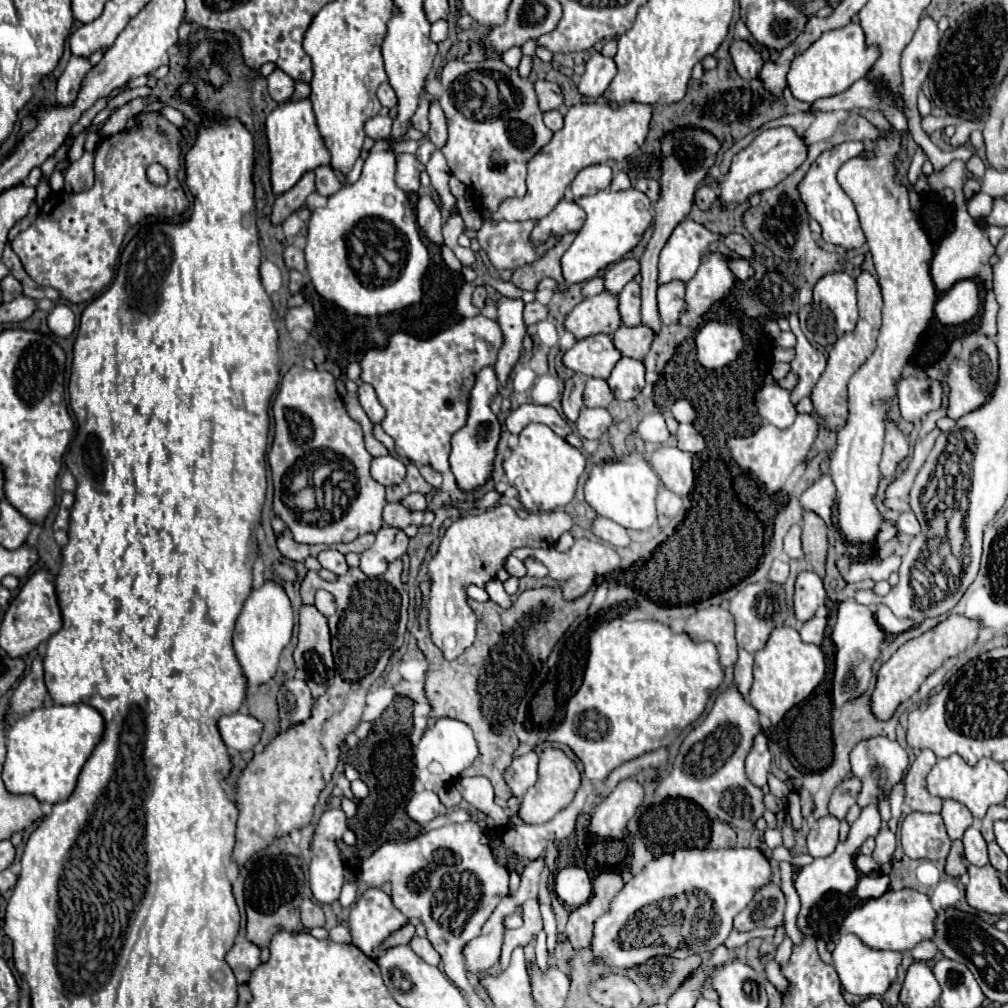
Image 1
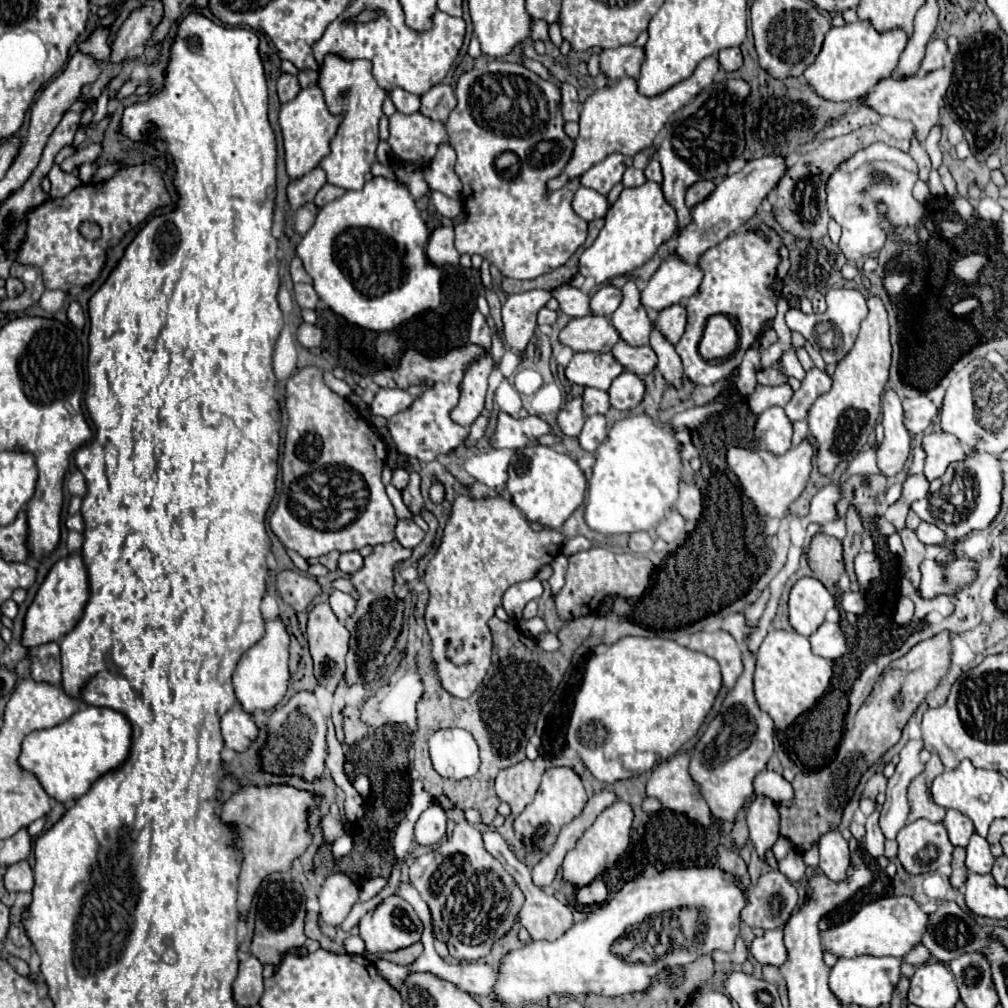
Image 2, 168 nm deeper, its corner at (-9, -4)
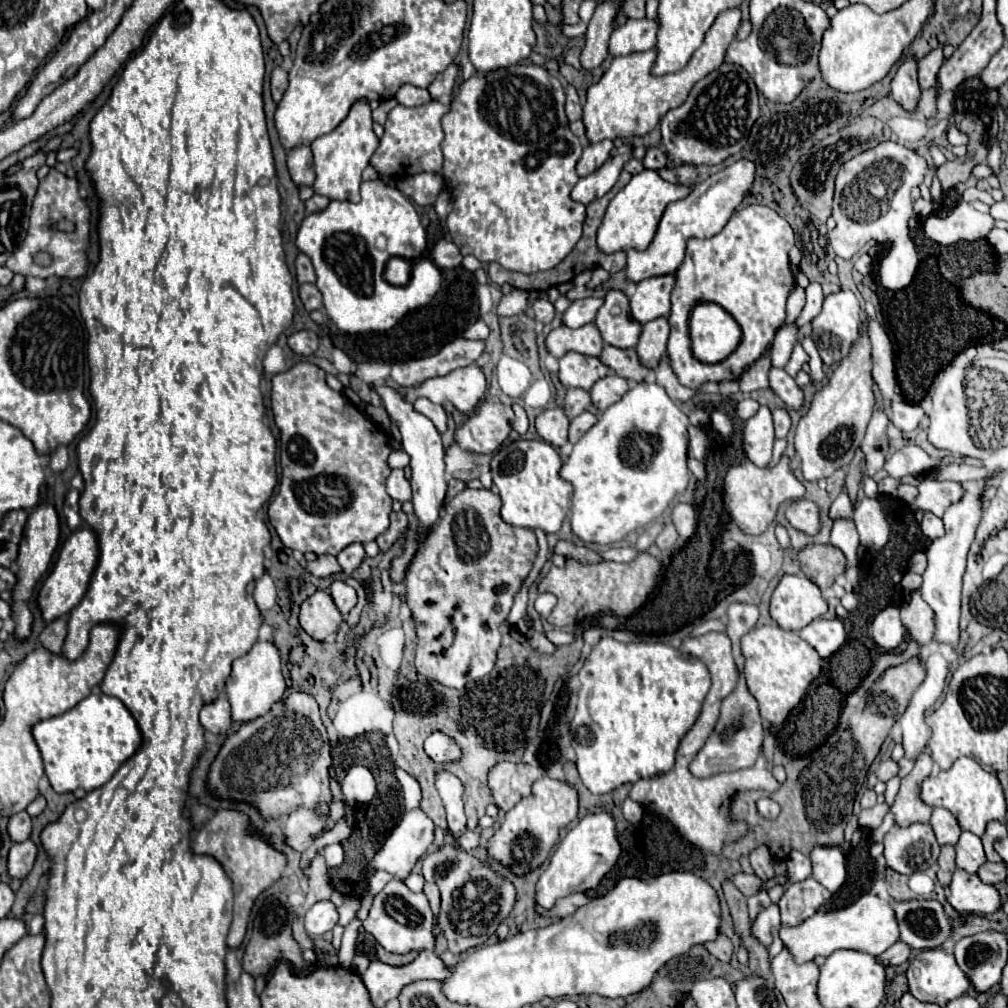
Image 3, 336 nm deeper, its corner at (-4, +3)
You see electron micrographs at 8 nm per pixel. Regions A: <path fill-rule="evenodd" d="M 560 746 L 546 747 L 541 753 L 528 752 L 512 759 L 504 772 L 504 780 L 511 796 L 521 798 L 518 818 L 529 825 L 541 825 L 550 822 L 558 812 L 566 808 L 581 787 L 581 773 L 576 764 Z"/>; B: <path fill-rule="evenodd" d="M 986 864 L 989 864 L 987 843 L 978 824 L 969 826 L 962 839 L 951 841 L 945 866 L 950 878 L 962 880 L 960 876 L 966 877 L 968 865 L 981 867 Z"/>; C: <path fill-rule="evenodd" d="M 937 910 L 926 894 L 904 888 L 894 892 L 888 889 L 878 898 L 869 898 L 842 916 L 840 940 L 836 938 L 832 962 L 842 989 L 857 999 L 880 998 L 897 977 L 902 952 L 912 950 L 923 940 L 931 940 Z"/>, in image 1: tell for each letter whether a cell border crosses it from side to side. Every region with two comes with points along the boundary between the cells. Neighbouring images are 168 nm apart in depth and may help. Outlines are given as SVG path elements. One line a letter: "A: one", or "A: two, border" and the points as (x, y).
A: two, border (539, 753), (535, 781), (523, 794), (522, 798)
B: two, border (961, 839), (963, 855), (969, 864)
C: two, border (840, 931), (843, 930), (854, 934), (873, 949), (890, 949), (901, 953)

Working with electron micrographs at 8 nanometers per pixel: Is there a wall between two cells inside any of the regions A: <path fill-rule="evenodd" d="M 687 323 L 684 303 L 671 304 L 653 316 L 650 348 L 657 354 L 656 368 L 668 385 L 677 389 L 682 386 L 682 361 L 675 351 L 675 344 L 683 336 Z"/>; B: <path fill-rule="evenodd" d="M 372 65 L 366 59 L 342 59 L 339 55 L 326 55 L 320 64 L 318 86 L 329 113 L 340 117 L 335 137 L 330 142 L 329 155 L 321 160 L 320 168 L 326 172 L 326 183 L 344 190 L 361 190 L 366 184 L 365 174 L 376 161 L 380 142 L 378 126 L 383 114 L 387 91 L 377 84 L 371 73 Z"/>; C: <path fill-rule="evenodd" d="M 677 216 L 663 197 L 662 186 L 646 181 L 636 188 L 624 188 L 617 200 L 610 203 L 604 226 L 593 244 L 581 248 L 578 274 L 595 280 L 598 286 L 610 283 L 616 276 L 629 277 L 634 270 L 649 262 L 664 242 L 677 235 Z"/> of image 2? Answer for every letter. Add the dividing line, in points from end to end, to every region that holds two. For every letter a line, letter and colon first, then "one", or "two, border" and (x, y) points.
A: two, border (653, 324), (663, 335), (674, 344)
B: one
C: one

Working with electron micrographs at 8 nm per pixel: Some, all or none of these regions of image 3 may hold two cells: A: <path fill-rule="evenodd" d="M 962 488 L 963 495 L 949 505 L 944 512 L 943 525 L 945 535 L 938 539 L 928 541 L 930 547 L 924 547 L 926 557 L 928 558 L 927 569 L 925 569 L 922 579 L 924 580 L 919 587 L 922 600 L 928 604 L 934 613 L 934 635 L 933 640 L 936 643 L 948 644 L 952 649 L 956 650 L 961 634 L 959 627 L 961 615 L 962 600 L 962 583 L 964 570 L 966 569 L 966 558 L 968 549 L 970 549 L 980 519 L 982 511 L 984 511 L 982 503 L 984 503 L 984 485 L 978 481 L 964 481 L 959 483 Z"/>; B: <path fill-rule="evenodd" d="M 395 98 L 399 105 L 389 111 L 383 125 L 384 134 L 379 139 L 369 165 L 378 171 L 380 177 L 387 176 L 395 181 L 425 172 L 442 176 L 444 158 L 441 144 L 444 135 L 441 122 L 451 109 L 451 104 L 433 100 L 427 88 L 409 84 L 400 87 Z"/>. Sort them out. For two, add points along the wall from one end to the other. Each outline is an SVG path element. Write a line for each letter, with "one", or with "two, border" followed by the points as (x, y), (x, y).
A: one
B: two, border (432, 101), (410, 107), (403, 104), (399, 105)

